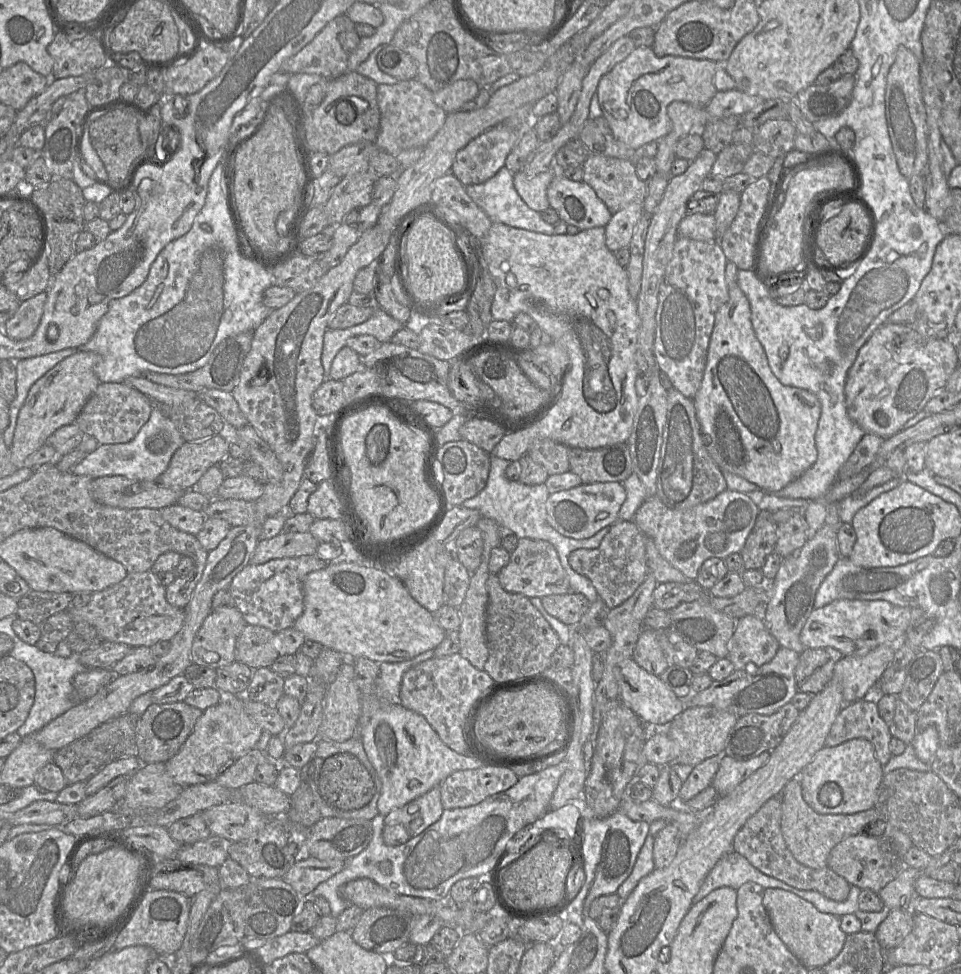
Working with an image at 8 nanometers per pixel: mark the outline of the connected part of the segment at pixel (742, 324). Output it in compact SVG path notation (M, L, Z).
M727 260L725 278L729 299L716 313L702 383L693 402L704 445L720 469L756 484L766 493L776 493L799 478L817 460L815 434L821 404L812 392L783 385L773 374L752 326L750 303L738 285L738 270Z

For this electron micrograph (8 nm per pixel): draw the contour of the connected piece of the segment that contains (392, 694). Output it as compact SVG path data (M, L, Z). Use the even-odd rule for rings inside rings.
M428 650L406 661L379 663L379 675L375 681L376 694L392 703L398 703L403 674L415 665L433 657L434 650Z

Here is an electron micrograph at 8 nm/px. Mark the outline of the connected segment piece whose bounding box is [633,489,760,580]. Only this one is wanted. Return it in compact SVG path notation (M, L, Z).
M726 489L712 500L680 510L668 508L657 495L648 497L636 511L633 521L654 541L667 562L689 579L696 580L707 559L725 559L732 553L740 553L759 512L758 505L747 494Z

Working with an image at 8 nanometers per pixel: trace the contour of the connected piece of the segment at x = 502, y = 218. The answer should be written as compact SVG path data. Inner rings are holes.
M505 166L487 181L465 186L468 196L481 208L490 218L492 223L502 223L511 227L534 231L546 235L555 234L554 225L548 224L542 218L539 212L532 210L522 200L514 188L514 174Z

